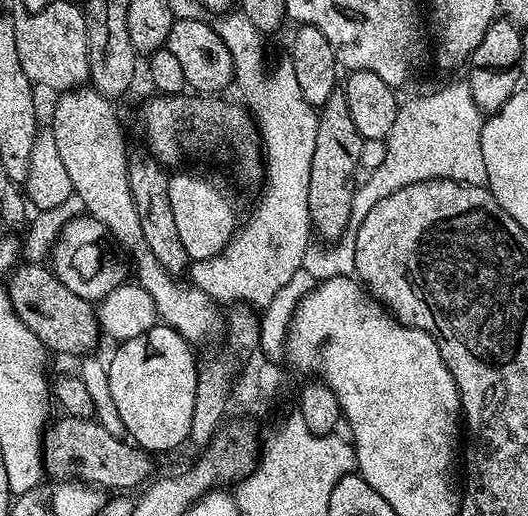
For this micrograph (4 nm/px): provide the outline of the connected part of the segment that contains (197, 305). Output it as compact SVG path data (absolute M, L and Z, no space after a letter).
M92 87L70 89L68 93L60 94L56 100L51 132L55 147L59 147L63 168L71 178L76 200L85 204L84 212L106 225L116 244L129 252L128 260L131 262L132 272L133 269L137 272L136 284L141 285L143 291L151 295L151 299L155 299L157 314L164 324L179 331L179 335L183 335L183 339L194 347L215 340L220 333L222 336L223 313L220 313L218 303L199 287L184 280L181 282L174 274L165 271L159 259L151 255L147 239L143 239L139 211L135 211L135 199L131 197L131 153L130 150L125 150L125 137L121 134L121 121L113 110L114 102Z

